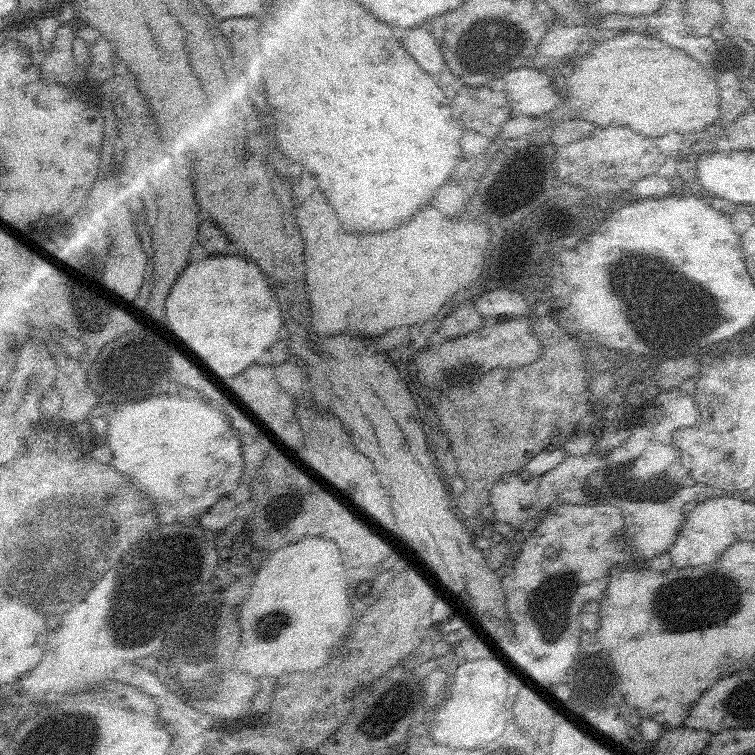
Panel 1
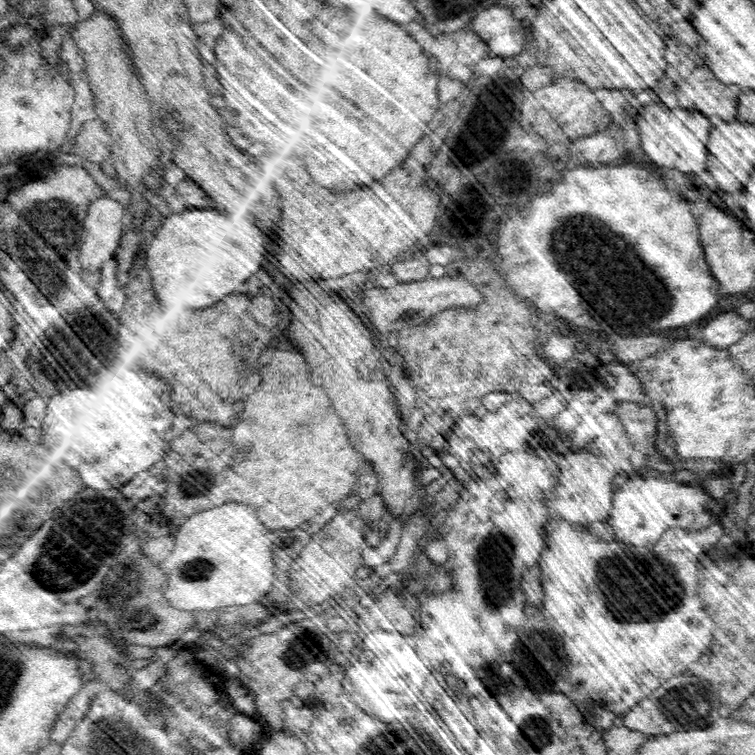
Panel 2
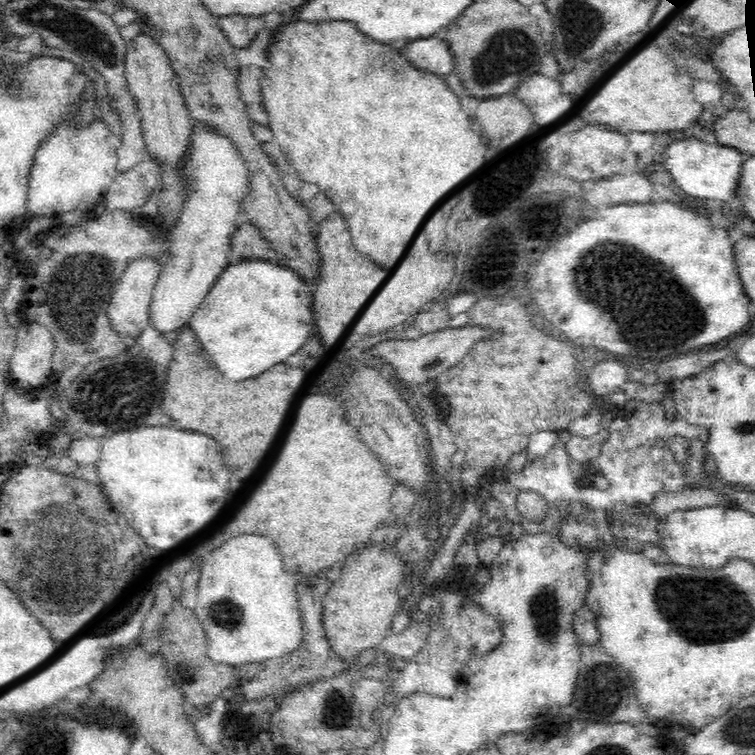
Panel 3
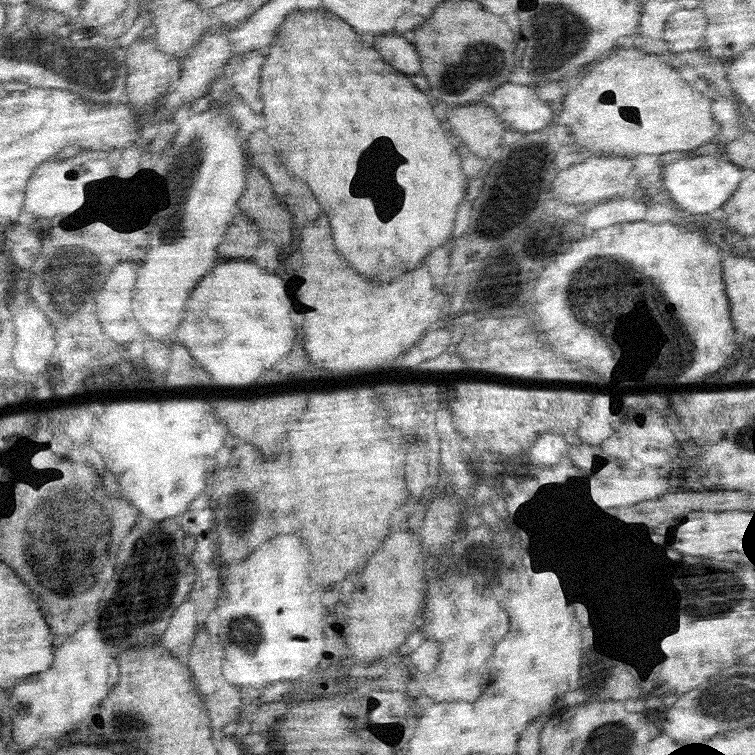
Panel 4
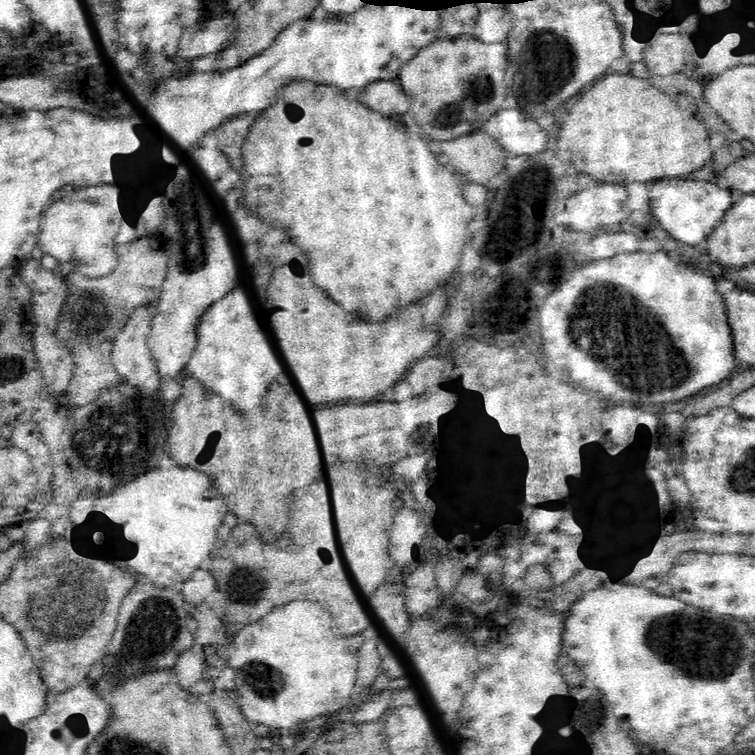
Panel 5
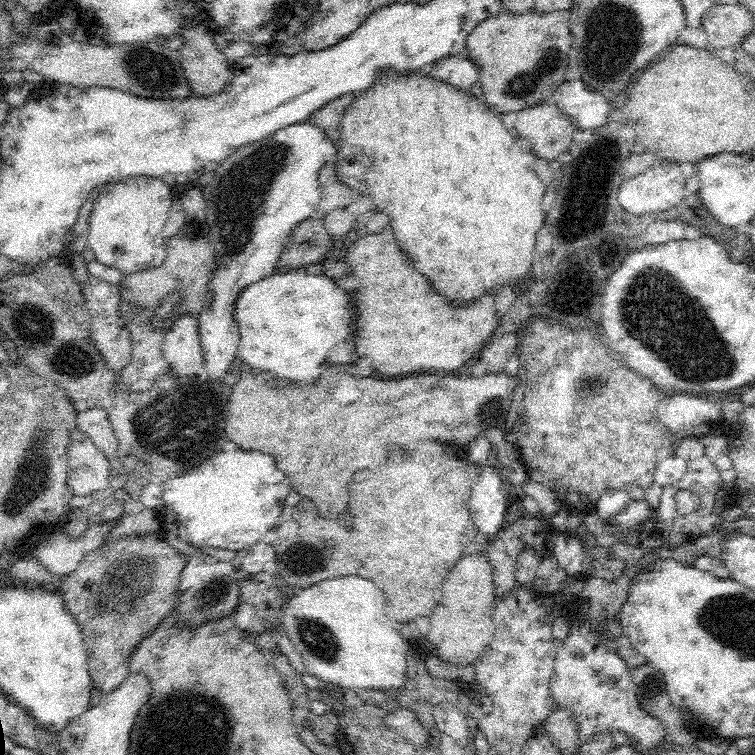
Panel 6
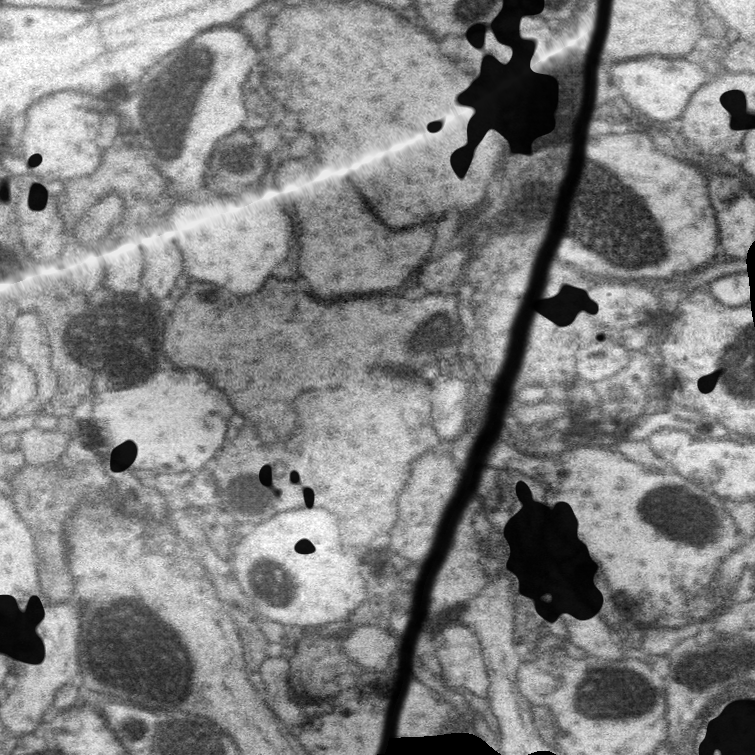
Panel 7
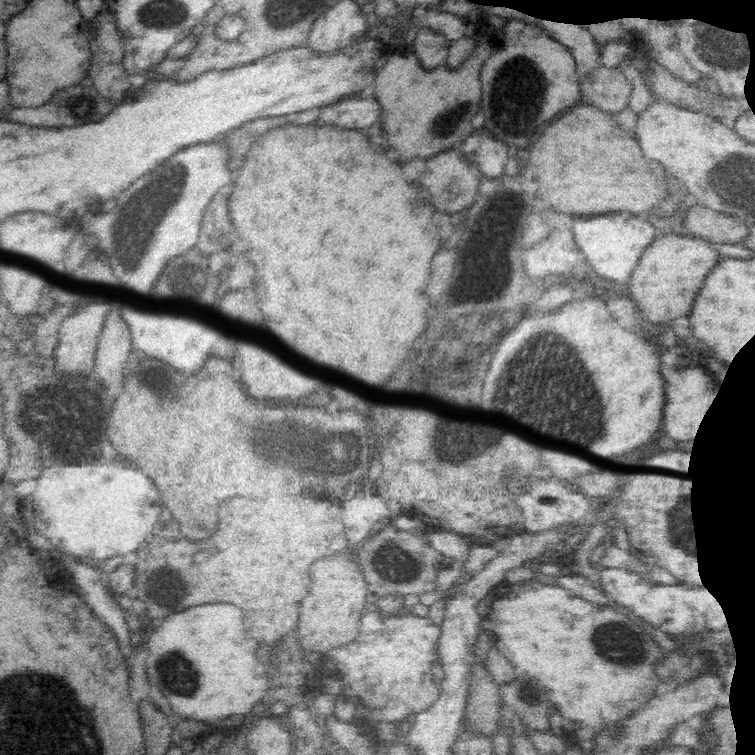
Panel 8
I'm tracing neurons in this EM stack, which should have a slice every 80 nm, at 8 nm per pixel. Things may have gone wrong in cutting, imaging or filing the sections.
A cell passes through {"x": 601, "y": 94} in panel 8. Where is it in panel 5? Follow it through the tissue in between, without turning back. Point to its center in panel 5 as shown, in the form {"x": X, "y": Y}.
{"x": 666, "y": 55}

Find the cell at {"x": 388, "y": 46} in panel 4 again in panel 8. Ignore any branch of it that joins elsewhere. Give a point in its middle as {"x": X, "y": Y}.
{"x": 362, "y": 114}

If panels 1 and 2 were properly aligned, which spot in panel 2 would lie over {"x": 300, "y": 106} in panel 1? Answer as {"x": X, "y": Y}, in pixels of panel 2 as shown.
{"x": 250, "y": 93}

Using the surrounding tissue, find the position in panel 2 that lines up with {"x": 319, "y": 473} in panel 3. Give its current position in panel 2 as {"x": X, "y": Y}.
{"x": 298, "y": 440}

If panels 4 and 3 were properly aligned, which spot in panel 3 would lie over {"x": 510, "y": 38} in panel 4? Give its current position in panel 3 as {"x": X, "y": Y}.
{"x": 536, "y": 30}

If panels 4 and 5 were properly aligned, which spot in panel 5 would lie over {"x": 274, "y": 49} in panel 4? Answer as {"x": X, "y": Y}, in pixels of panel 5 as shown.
{"x": 255, "y": 111}

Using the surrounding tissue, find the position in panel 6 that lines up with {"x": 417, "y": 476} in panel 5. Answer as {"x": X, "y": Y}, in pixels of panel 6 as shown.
{"x": 496, "y": 448}

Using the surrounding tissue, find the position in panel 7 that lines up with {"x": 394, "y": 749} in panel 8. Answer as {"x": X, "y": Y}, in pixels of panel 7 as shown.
{"x": 454, "y": 633}

